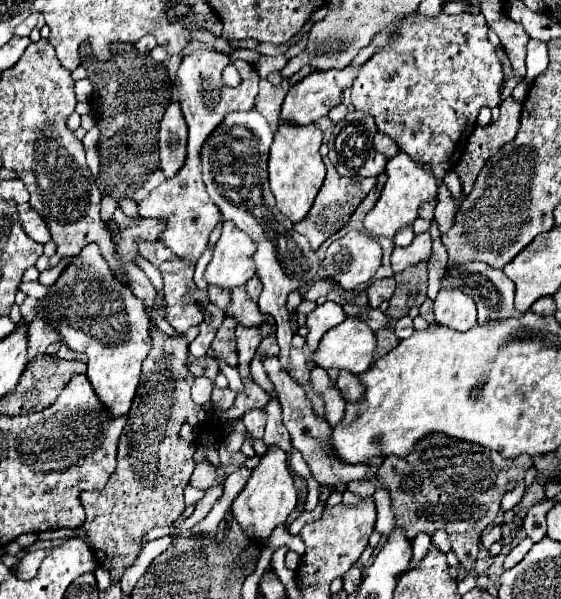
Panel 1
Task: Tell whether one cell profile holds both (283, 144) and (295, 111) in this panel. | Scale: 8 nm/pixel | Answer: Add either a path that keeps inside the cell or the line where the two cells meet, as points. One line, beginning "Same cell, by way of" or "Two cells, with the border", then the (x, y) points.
Two cells, with the border (280, 121), (287, 121), (290, 125), (299, 126), (306, 126), (315, 123)

